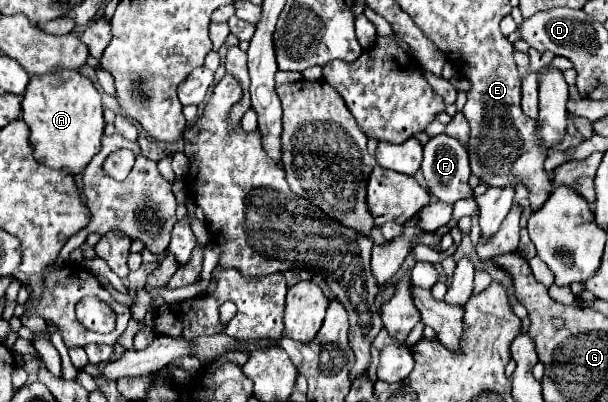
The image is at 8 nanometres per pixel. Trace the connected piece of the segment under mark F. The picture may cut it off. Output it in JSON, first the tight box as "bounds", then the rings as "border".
{"bounds":[422,134,472,204],"border":[[[440,134],[430,138],[430,142],[424,146],[424,160],[422,160],[422,174],[426,180],[426,188],[428,192],[440,200],[440,202],[448,202],[454,204],[462,198],[472,198],[472,188],[468,184],[470,178],[470,164],[468,164],[468,152],[466,148],[460,146],[458,140]]]}

